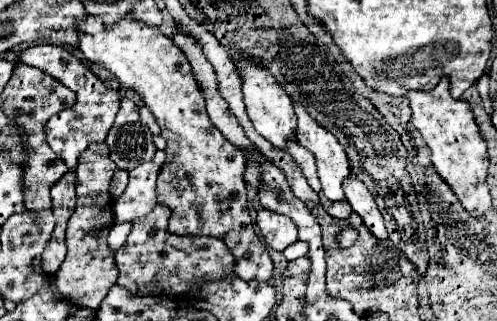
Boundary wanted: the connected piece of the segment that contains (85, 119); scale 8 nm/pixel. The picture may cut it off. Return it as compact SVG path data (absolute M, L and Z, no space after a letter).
M38 44L38 46L26 48L26 50L22 50L22 62L28 64L28 66L34 66L38 70L44 70L52 78L56 78L60 84L74 90L76 96L78 96L78 102L72 108L62 110L60 114L52 116L46 122L46 142L48 142L48 146L64 158L64 162L70 170L74 170L76 164L78 164L78 156L92 142L104 142L104 138L106 138L108 130L112 128L114 118L120 110L122 96L118 92L112 92L94 72L90 72L88 66L84 66L72 52L68 52L62 46Z

